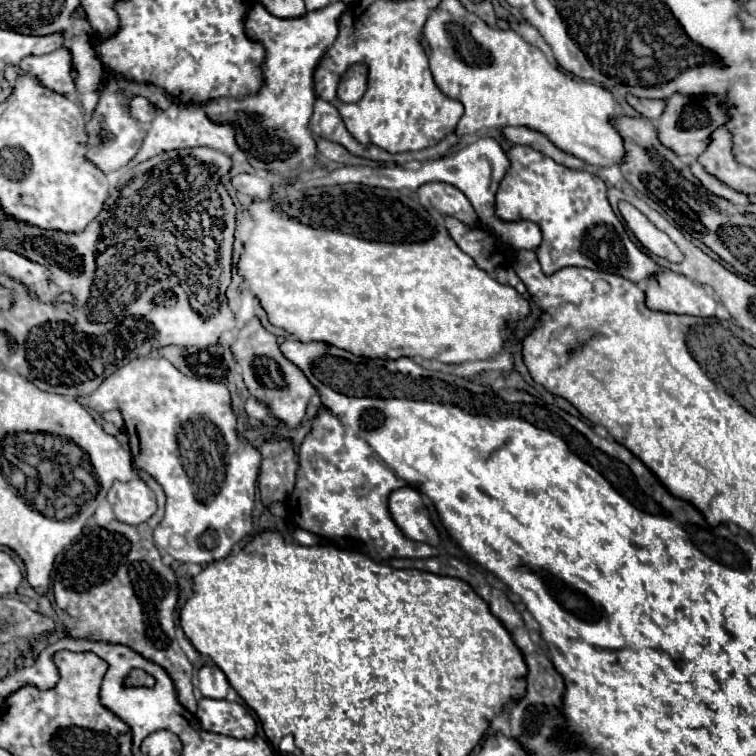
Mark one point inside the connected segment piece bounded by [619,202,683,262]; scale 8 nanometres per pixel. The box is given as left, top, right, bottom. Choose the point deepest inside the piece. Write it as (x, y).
(657, 242)

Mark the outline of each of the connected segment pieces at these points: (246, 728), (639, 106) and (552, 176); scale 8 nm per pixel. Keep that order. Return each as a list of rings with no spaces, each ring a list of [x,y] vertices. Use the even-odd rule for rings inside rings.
[[[201,698],[197,718],[205,730],[233,738],[253,738],[257,730],[253,716],[237,702]]]
[[[633,94],[627,96],[627,102],[645,118],[655,120],[661,116],[661,112],[665,110],[665,100],[645,100],[645,98],[637,98]]]
[[[513,146],[509,160],[511,168],[497,190],[495,216],[505,222],[533,220],[539,224],[543,242],[541,248],[537,248],[537,258],[543,274],[551,276],[565,266],[583,266],[639,284],[661,272],[661,268],[629,240],[625,226],[607,202],[607,186],[599,176],[565,168],[529,146]]]

